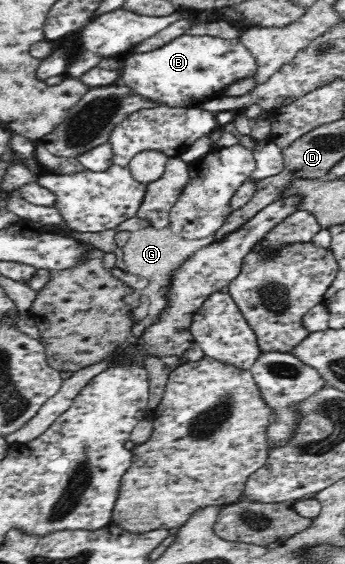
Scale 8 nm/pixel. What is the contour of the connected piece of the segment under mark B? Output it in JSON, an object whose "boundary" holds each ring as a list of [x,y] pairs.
{"boundary":[[[181,35],[162,47],[141,54],[128,55],[119,67],[118,83],[128,87],[134,94],[146,98],[158,105],[175,108],[192,108],[204,98],[220,98],[223,91],[234,82],[247,77],[254,77],[257,72],[257,61],[250,50],[239,40],[224,39],[221,35]]]}

